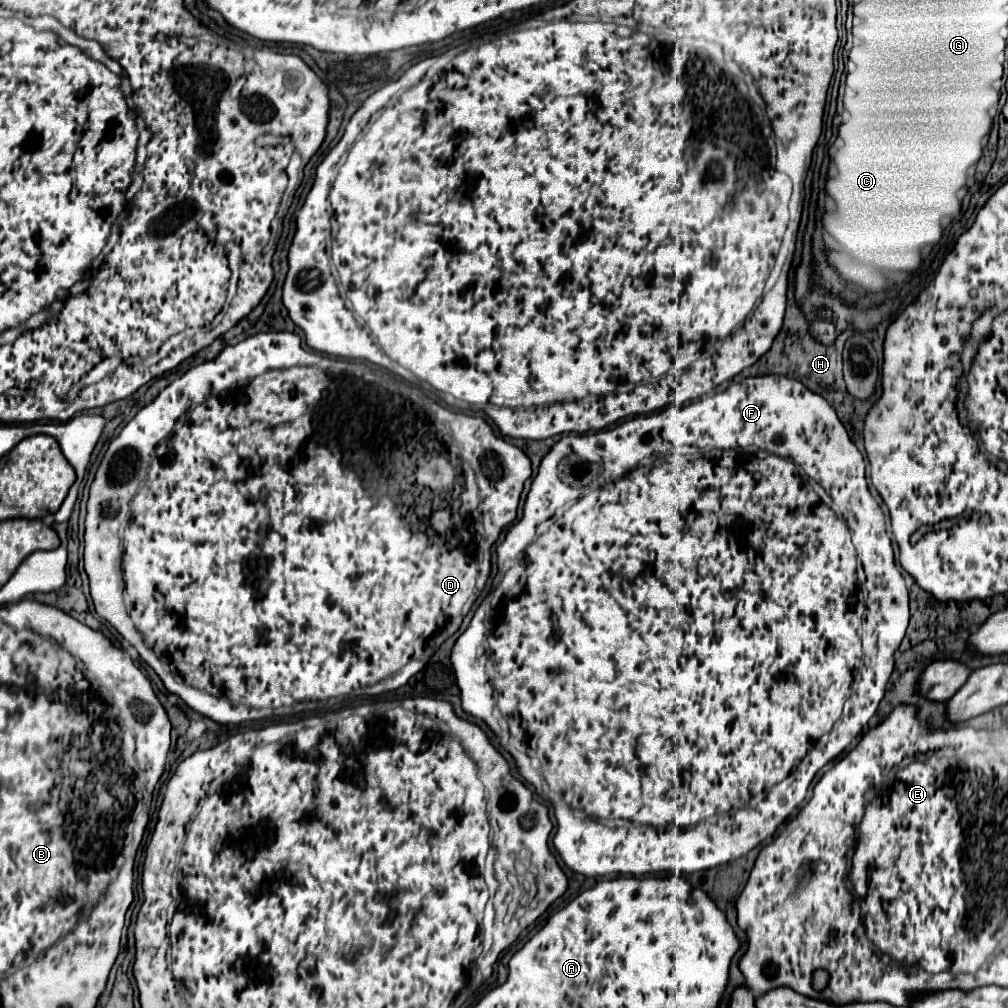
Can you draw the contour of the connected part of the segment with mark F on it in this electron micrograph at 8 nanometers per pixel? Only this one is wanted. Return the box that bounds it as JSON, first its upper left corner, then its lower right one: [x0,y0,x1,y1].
[450,374,910,876]

